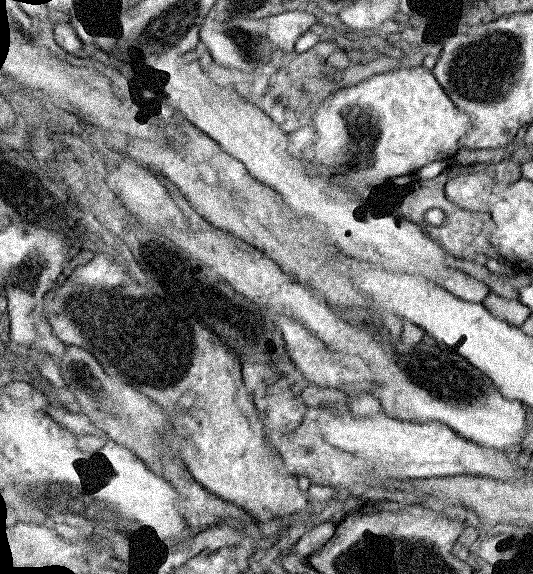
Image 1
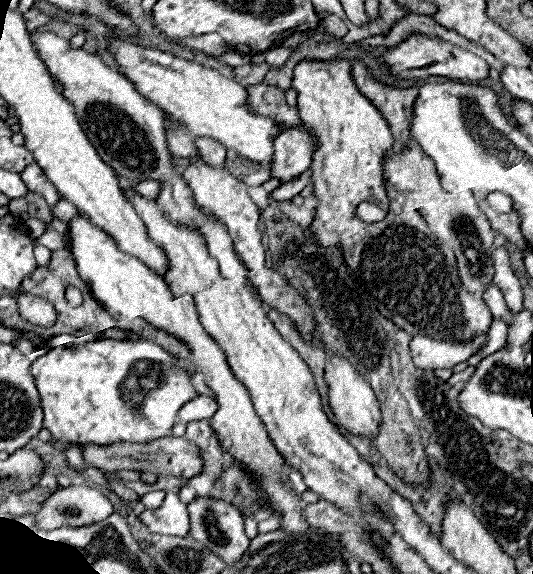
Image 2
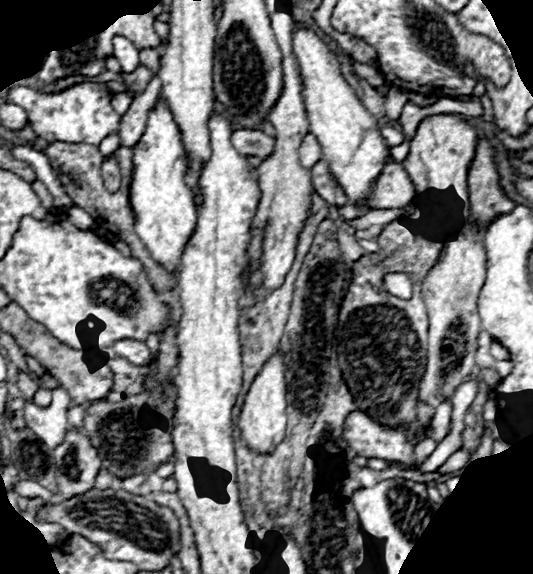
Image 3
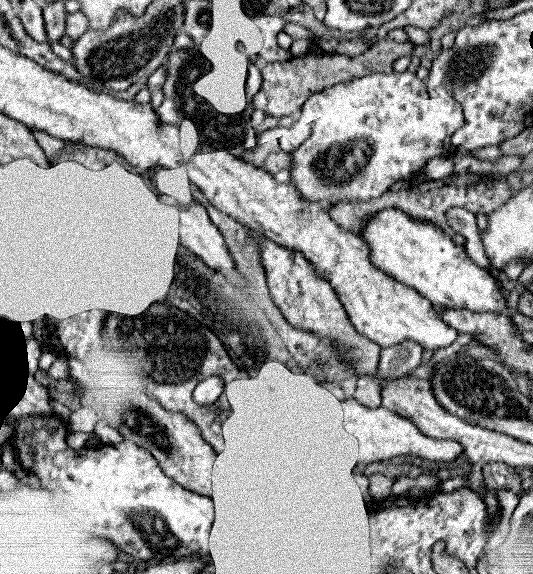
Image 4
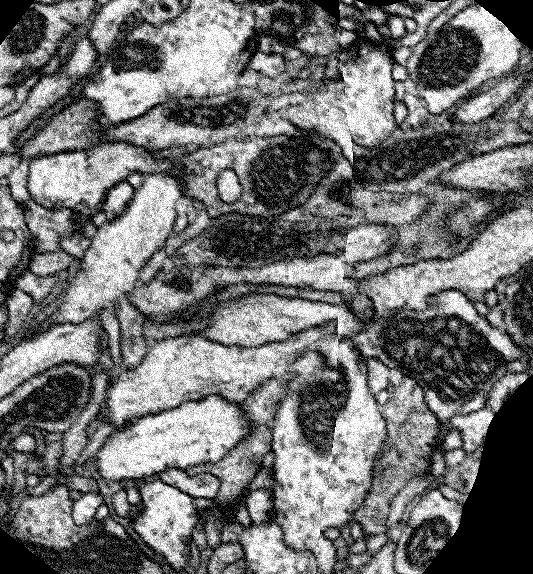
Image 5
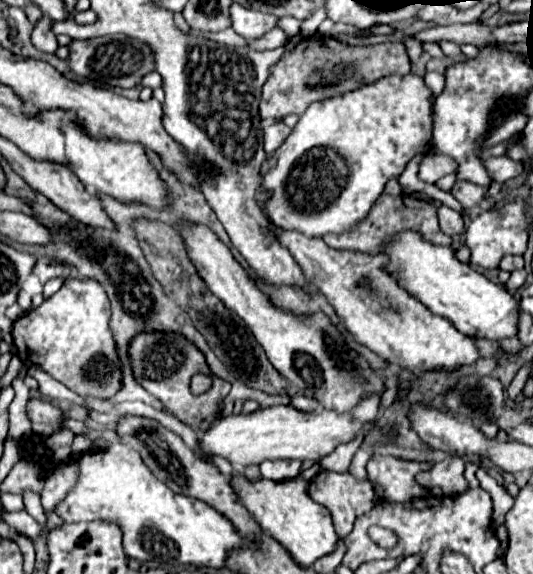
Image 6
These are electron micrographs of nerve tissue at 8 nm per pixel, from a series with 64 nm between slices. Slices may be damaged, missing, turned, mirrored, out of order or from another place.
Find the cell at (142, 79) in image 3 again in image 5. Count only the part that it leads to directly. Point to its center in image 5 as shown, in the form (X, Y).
(82, 485)

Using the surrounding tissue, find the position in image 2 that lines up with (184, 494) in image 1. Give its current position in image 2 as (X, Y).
(409, 127)

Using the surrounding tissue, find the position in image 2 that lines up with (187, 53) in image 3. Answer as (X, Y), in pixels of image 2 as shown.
(58, 145)

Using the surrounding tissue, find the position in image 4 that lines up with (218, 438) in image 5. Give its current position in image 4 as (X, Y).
(416, 239)

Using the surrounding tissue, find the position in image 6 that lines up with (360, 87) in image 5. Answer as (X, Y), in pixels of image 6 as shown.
(62, 327)

